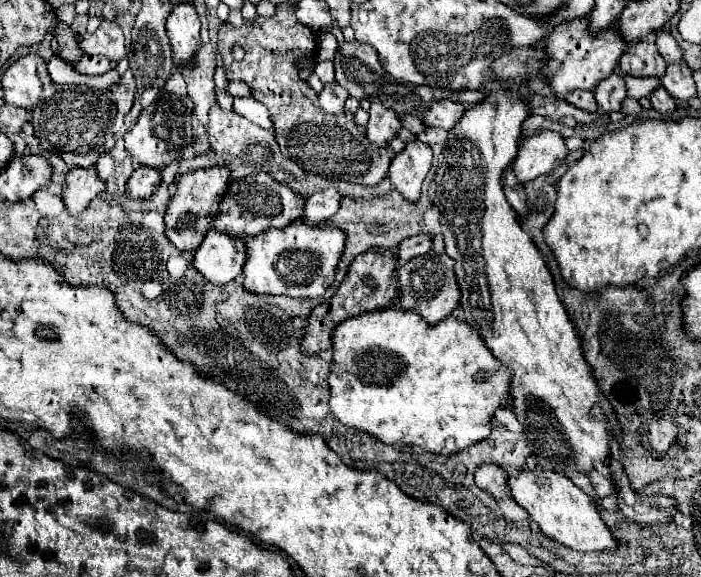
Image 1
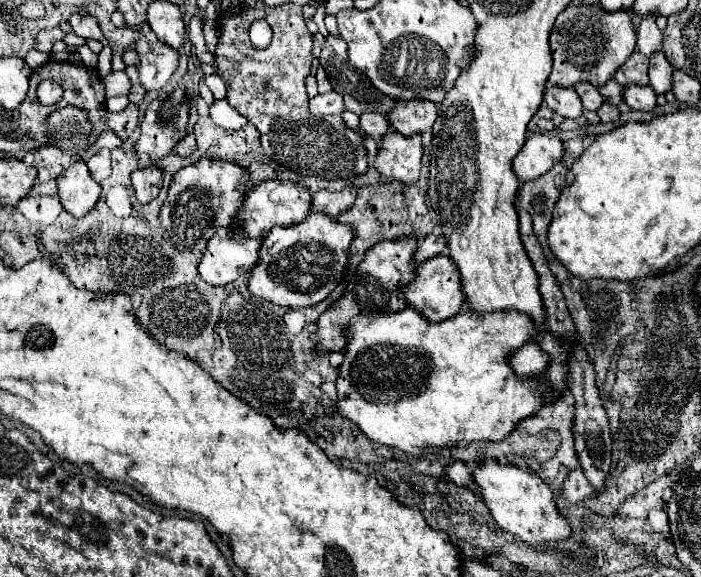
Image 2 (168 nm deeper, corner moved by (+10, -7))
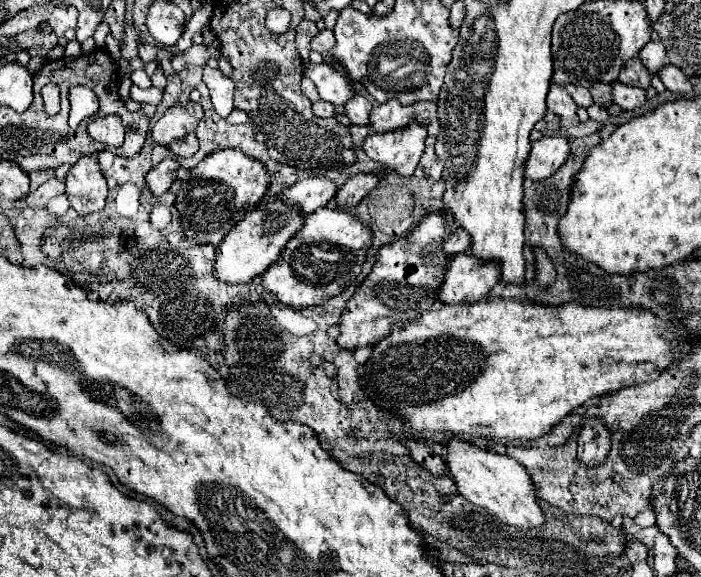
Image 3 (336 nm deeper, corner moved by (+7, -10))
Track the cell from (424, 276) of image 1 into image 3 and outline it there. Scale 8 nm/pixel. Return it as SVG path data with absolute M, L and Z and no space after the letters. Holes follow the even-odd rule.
M471 252L449 258L445 282L439 288L443 304L473 304L483 300L499 282L499 262L479 262Z

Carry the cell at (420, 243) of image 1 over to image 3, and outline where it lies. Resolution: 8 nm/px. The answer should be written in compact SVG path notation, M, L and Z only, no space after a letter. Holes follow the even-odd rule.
M459 226L443 244L443 250L453 256L453 254L459 254L459 252L467 252L471 246L471 236Z

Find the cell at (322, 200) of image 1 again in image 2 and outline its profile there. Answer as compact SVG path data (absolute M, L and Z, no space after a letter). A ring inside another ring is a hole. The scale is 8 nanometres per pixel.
M350 189L344 191L318 191L312 197L312 209L330 217L338 217L342 211L346 211L354 203L354 193Z

